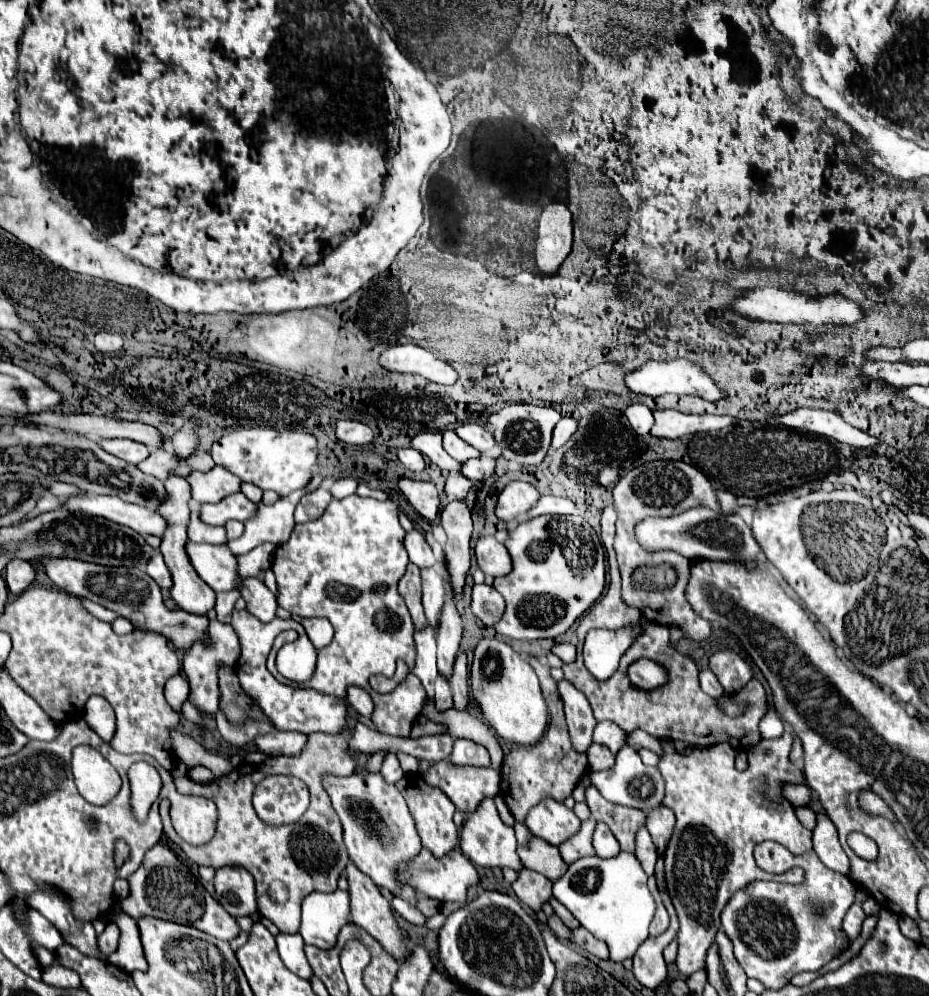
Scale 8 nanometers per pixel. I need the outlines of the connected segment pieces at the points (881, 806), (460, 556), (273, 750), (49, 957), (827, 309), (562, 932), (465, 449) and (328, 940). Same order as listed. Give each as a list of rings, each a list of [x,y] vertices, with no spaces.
[[[870,790],[860,792],[860,804],[864,804],[864,808],[868,808],[868,812],[876,812],[876,814],[880,814],[880,816],[888,816],[894,824],[898,824],[896,818],[894,818],[894,814],[890,812],[890,808],[888,808],[888,806],[884,804],[884,800],[880,800],[880,796],[876,796],[874,792],[870,792]]]
[[[454,500],[440,512],[440,521],[448,536],[448,540],[444,544],[446,570],[450,574],[454,600],[460,602],[464,584],[466,584],[466,576],[470,570],[470,546],[468,546],[470,534],[472,534],[470,510],[464,502]]]
[[[268,732],[264,736],[256,736],[254,744],[256,748],[266,754],[266,756],[292,756],[296,752],[300,752],[306,744],[306,736],[300,736],[300,732]]]
[[[32,944],[32,950],[34,950],[34,954],[36,954],[36,958],[38,958],[38,962],[42,964],[42,966],[50,966],[50,964],[54,964],[54,952],[52,950],[48,950],[48,948],[44,948],[44,946],[38,946],[38,944]]]
[[[764,286],[764,288],[758,288],[758,290],[746,292],[746,296],[734,300],[732,310],[738,312],[740,316],[744,316],[744,318],[750,318],[750,320],[782,322],[782,324],[798,322],[798,324],[812,324],[812,326],[854,324],[854,322],[858,322],[862,318],[862,308],[856,302],[846,300],[846,298],[842,298],[838,294],[824,296],[824,298],[808,298],[802,292],[782,290],[782,288],[776,288],[776,286]]]
[[[554,914],[552,918],[548,918],[548,926],[550,926],[550,930],[560,938],[560,940],[570,940],[572,938],[572,932],[570,932],[570,928],[566,928],[564,924],[562,924],[562,920]]]
[[[446,430],[446,432],[442,434],[442,446],[444,446],[444,450],[446,450],[454,460],[458,460],[458,462],[466,462],[466,460],[470,460],[470,458],[478,458],[478,456],[480,456],[480,452],[478,452],[476,448],[472,448],[472,446],[466,444],[464,440],[458,440],[452,430]]]
[[[344,890],[330,894],[312,892],[302,902],[300,936],[306,944],[330,950],[336,946],[338,932],[350,922],[350,896]]]

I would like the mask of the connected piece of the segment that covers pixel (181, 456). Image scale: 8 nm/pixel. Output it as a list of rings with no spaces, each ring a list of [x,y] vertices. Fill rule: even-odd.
[[[186,420],[180,428],[180,432],[176,432],[172,436],[172,448],[174,448],[174,454],[178,456],[178,460],[186,460],[190,458],[196,450],[198,450],[198,434],[196,434],[196,420]]]

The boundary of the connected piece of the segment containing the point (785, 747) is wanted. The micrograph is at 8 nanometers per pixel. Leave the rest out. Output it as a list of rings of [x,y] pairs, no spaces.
[[[784,734],[776,740],[760,740],[758,744],[746,750],[748,754],[748,768],[738,772],[734,768],[734,748],[728,742],[720,742],[712,748],[696,748],[690,754],[678,754],[674,744],[662,740],[664,756],[660,758],[660,772],[666,782],[666,796],[664,804],[674,810],[676,826],[668,848],[664,852],[664,866],[666,866],[666,884],[672,904],[676,908],[680,930],[678,930],[678,956],[676,966],[684,976],[698,972],[704,966],[706,952],[714,942],[714,936],[720,928],[720,912],[730,900],[730,896],[754,880],[774,880],[774,882],[788,882],[798,884],[804,878],[804,870],[794,866],[784,874],[768,874],[754,864],[752,850],[758,842],[772,840],[786,846],[794,856],[800,856],[812,848],[812,832],[806,830],[800,820],[796,818],[794,806],[782,796],[784,784],[804,784],[804,772],[798,764],[790,762],[790,746],[792,736]]]

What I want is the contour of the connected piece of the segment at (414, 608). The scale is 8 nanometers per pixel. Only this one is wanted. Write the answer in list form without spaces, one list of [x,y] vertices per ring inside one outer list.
[[[408,564],[408,568],[406,568],[406,574],[402,576],[402,580],[398,584],[398,592],[410,610],[410,616],[414,620],[416,630],[424,630],[426,628],[426,616],[424,616],[422,602],[420,602],[420,592],[422,592],[420,590],[420,570],[412,568],[412,564]]]

